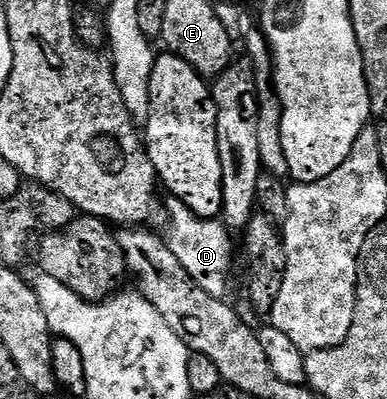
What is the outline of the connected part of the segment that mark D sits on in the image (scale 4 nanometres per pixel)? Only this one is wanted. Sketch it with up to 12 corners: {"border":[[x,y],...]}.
{"border":[[168,202],[172,256],[208,296],[229,299],[234,242],[221,221]]}

